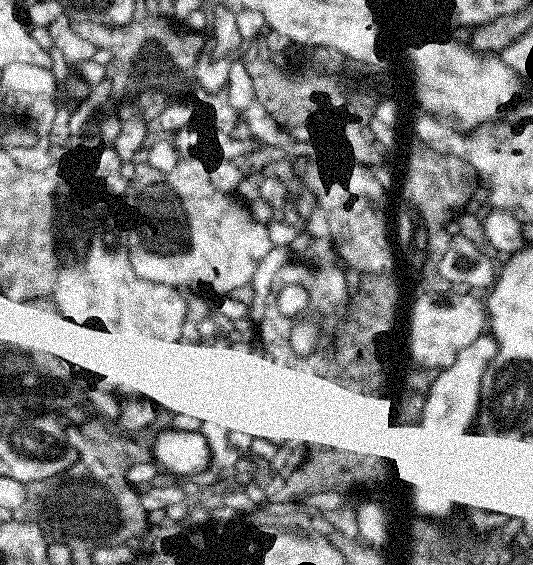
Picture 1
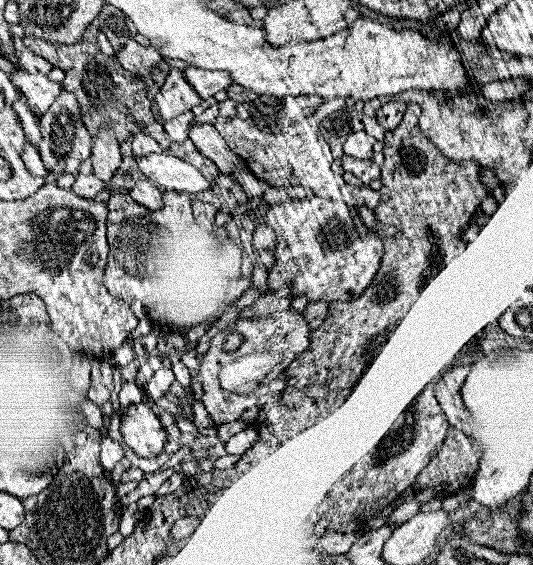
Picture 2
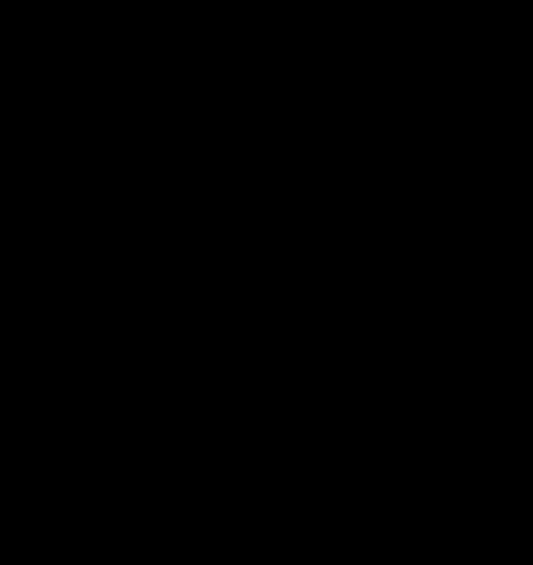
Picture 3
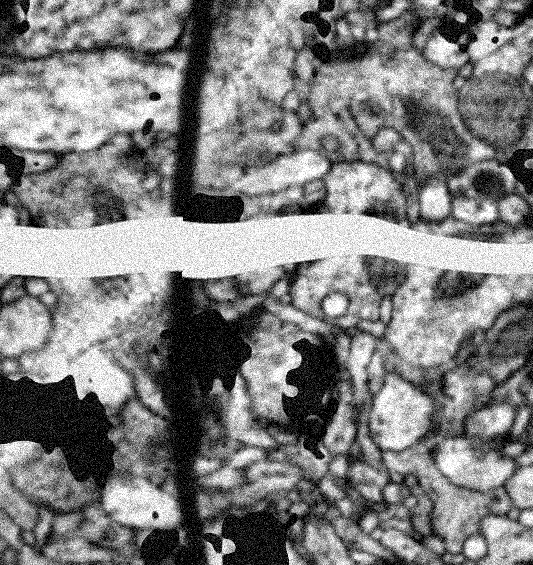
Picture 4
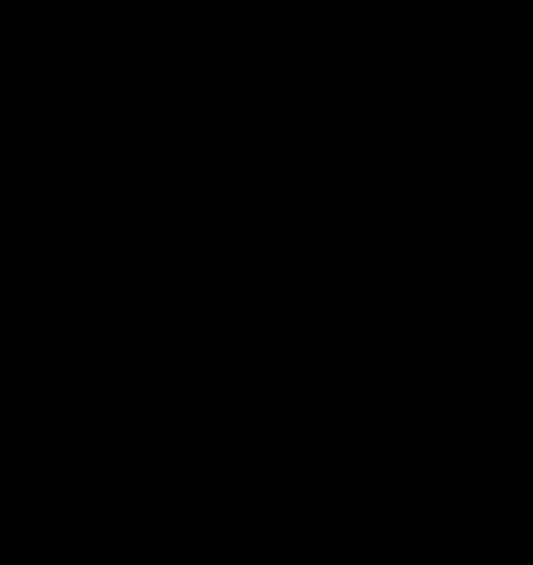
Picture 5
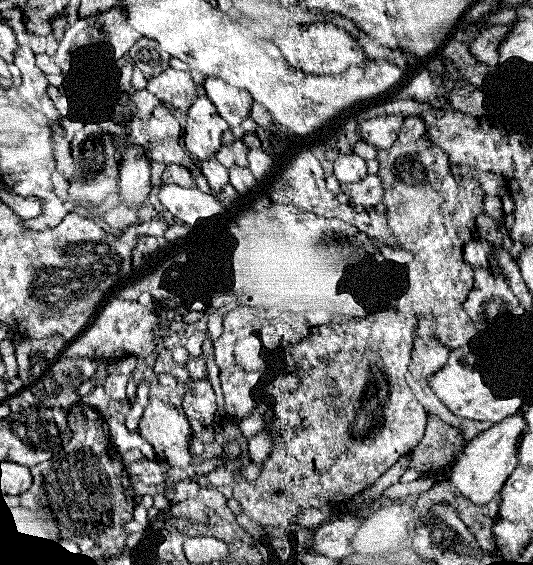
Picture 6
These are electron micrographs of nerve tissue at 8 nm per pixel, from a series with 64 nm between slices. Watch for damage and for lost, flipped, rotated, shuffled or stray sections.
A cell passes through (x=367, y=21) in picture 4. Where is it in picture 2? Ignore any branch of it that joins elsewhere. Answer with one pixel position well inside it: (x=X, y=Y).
(x=136, y=60)

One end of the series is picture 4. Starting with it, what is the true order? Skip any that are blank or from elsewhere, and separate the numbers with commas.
4, 1, 2, 6

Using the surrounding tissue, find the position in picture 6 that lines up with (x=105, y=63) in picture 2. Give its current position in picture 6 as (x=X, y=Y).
(x=132, y=95)

